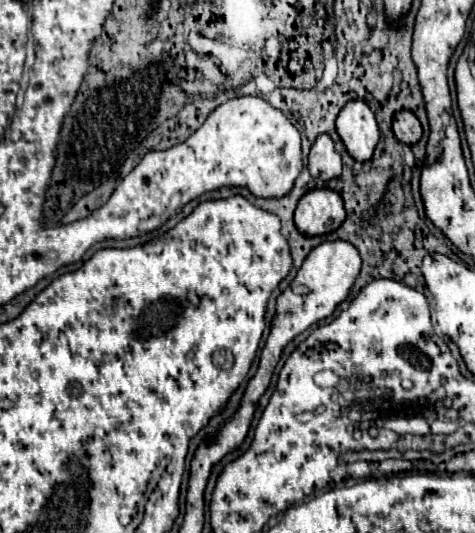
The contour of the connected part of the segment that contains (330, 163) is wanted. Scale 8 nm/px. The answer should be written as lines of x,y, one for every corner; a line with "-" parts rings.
320,134
316,138
316,142
312,144
310,156
308,156
308,170
314,178
322,178
322,180
332,180
336,176
340,176
342,172
342,162
340,162
340,154
334,148
334,142
328,134

